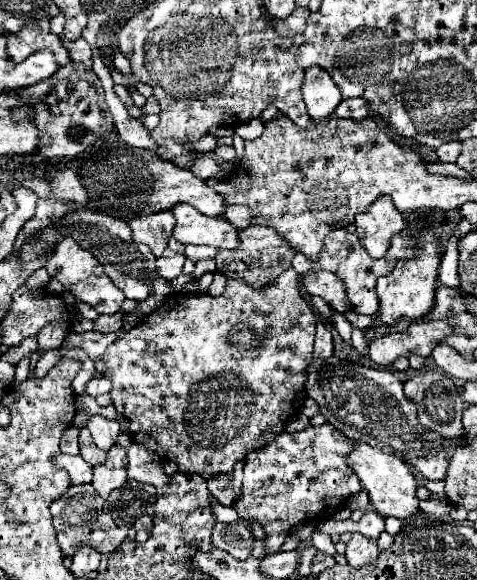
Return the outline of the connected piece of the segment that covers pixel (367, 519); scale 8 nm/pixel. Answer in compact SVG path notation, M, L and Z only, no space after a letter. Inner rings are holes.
M369 510L363 514L363 518L357 522L357 532L361 532L363 536L371 538L371 540L377 540L379 534L385 530L383 526L385 518L381 514L377 514L375 510Z

